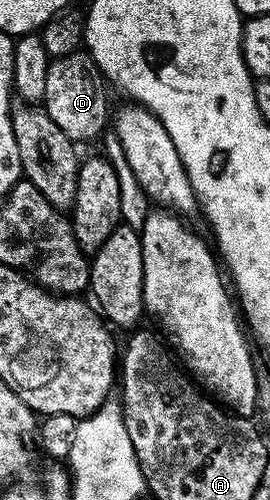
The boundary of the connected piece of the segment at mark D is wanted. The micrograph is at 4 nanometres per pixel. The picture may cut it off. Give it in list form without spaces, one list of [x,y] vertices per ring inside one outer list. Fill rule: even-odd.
[[[83,49],[70,52],[70,56],[53,58],[46,68],[46,92],[42,109],[70,136],[77,144],[88,142],[96,138],[104,130],[104,125],[109,125],[110,110],[108,114],[108,90],[104,73],[92,59],[91,54]]]

